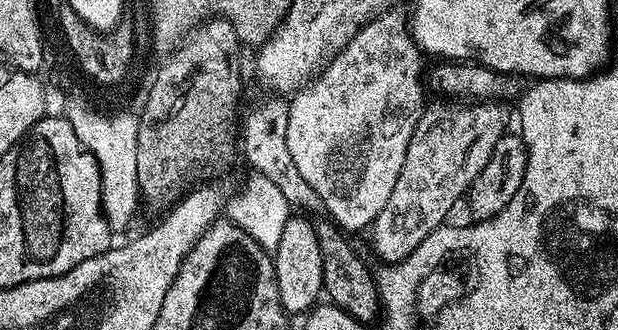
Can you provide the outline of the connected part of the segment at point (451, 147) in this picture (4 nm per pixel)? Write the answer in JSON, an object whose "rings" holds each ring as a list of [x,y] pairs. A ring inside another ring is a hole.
{"rings":[[[438,101],[435,107],[427,106],[418,119],[416,129],[412,133],[412,141],[408,141],[408,153],[404,153],[404,165],[400,169],[400,177],[396,177],[396,189],[392,189],[392,197],[388,197],[388,205],[380,209],[373,223],[368,228],[370,243],[374,251],[386,262],[386,265],[403,263],[436,228],[443,226],[450,215],[450,210],[458,203],[458,198],[465,196],[470,190],[472,181],[480,177],[480,169],[484,169],[488,157],[492,157],[492,149],[496,149],[496,141],[507,134],[506,111],[498,101]]]}

